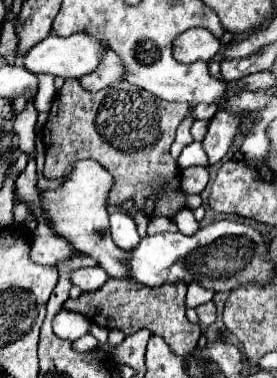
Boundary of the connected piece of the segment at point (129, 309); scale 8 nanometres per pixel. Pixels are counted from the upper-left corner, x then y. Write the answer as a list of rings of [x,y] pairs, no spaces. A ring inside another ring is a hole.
[[[110,278],[104,286],[94,292],[82,292],[78,298],[68,298],[64,302],[66,310],[84,314],[92,324],[102,328],[118,328],[124,334],[134,334],[142,328],[148,328],[152,334],[158,334],[166,340],[174,354],[182,358],[190,356],[200,338],[200,326],[188,322],[186,318],[186,284],[162,284],[162,286],[140,286],[136,280],[130,278]]]

